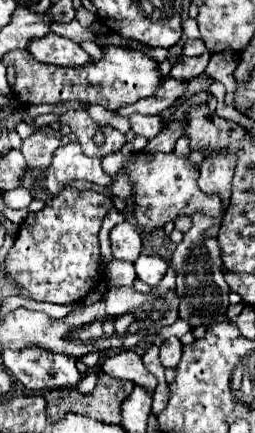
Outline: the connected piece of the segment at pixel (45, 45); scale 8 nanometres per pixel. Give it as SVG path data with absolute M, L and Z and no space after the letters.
M54 32L42 36L40 40L32 40L28 44L28 52L38 62L58 64L58 66L84 66L90 62L90 56L80 48L80 44L62 38Z

